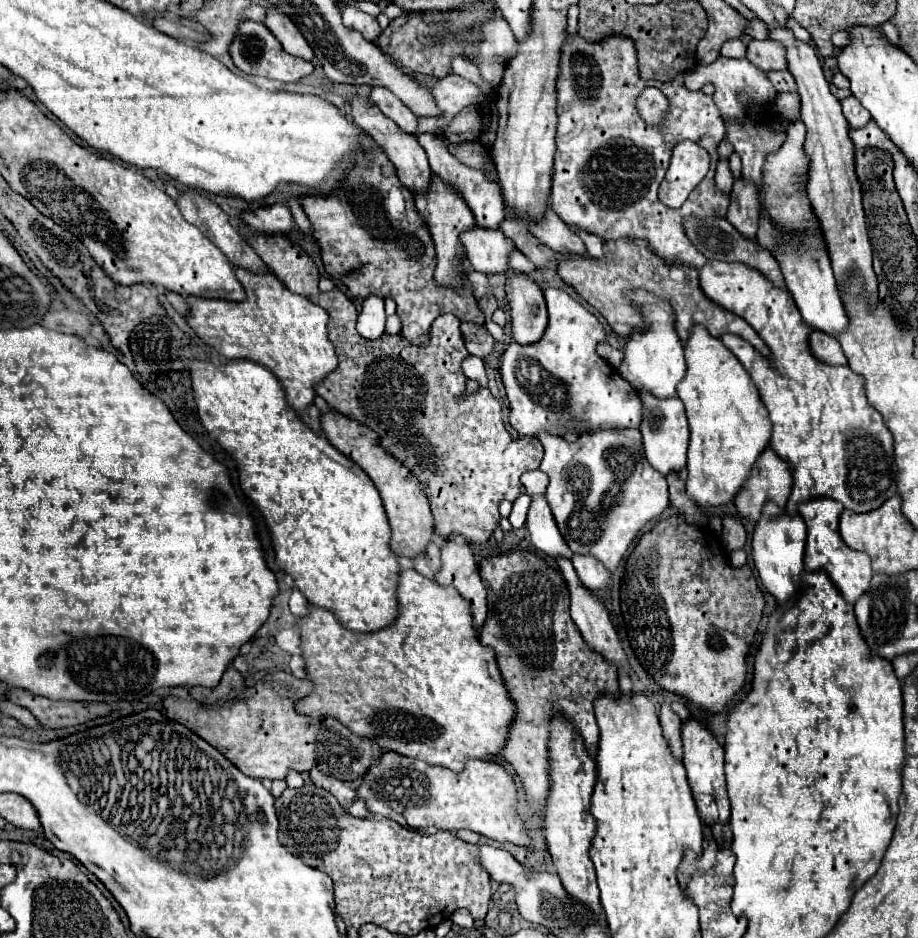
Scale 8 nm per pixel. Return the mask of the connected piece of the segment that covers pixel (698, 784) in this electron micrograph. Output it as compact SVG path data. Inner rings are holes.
M688 717L682 723L682 743L684 743L684 767L688 771L688 781L696 799L700 817L710 823L714 839L722 839L722 827L730 819L730 803L726 795L726 777L724 777L724 749L716 737L694 717Z

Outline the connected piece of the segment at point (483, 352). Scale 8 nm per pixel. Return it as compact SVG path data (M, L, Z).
M464 321L464 323L460 323L460 329L462 329L464 345L466 345L466 349L468 349L470 355L486 357L486 355L492 353L494 339L484 329L484 325L478 325L478 323L472 323L472 321Z

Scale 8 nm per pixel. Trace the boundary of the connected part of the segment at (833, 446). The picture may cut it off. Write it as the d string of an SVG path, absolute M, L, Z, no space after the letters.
M708 261L700 271L700 281L706 291L706 295L722 305L724 309L740 315L744 321L748 321L754 331L762 337L762 341L770 347L772 363L760 355L748 341L742 341L738 335L722 335L722 343L740 359L740 363L750 373L754 385L758 387L762 401L770 413L772 419L772 439L770 449L780 455L790 467L792 467L792 495L786 503L788 513L796 513L796 505L814 497L830 497L834 501L840 501L846 509L852 509L856 513L866 513L872 509L878 509L886 499L896 495L896 463L894 463L894 449L892 449L892 435L884 427L882 415L868 403L866 389L864 389L864 377L854 373L848 365L834 367L826 365L822 361L816 361L810 351L808 335L814 331L810 325L806 325L800 317L800 311L790 297L788 291L776 289L776 285L758 273L758 269L752 269L744 263L720 263L720 261Z

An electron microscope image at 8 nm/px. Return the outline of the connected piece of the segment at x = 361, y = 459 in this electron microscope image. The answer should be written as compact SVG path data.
M330 409L322 413L322 431L326 439L346 457L350 457L354 463L358 463L368 477L374 481L376 489L380 491L380 497L384 501L384 509L388 513L388 521L392 527L392 551L400 557L414 559L420 551L426 549L426 545L432 541L434 535L434 521L430 513L430 505L426 495L422 493L422 485L418 479L402 465L398 459L388 455L380 445L380 435L372 431L370 427L362 425L360 421L352 421L350 417Z

